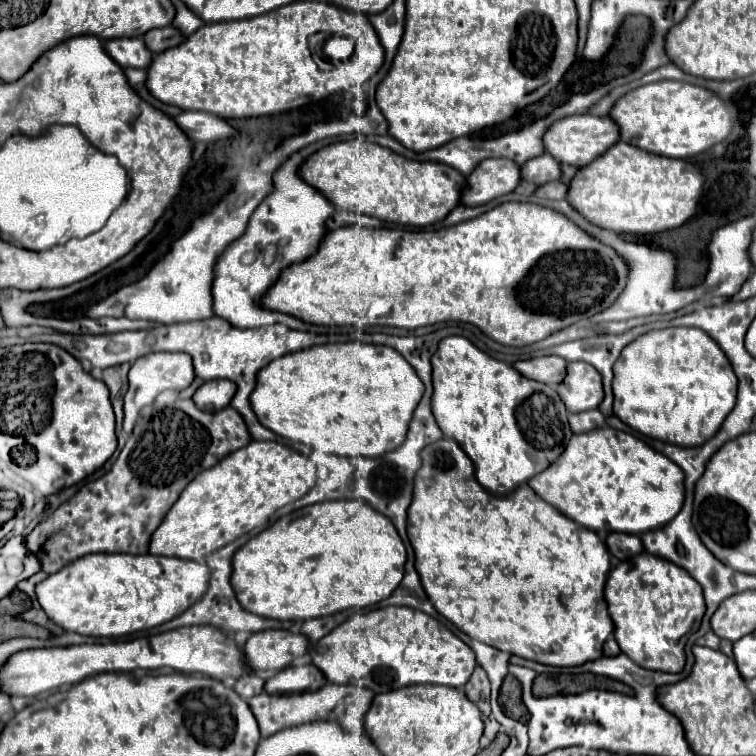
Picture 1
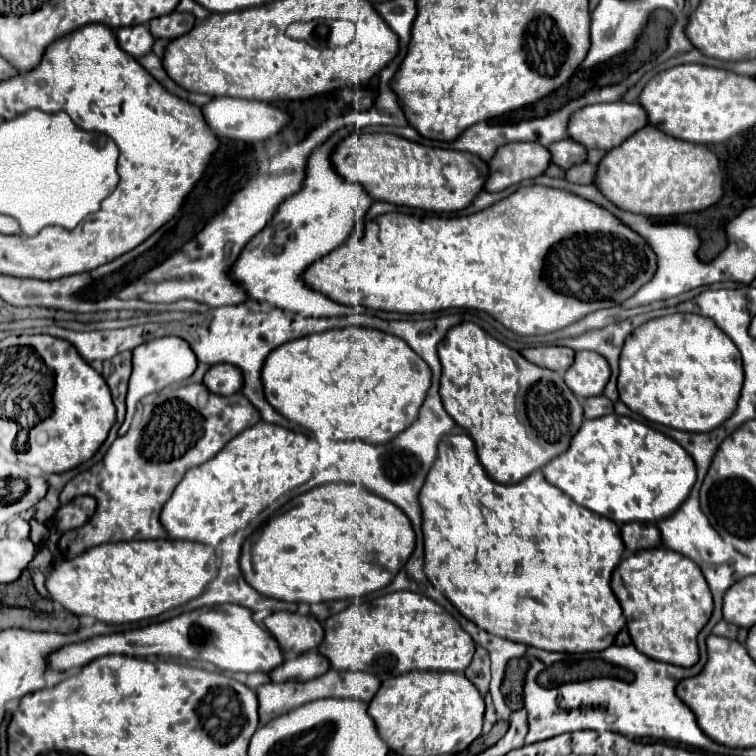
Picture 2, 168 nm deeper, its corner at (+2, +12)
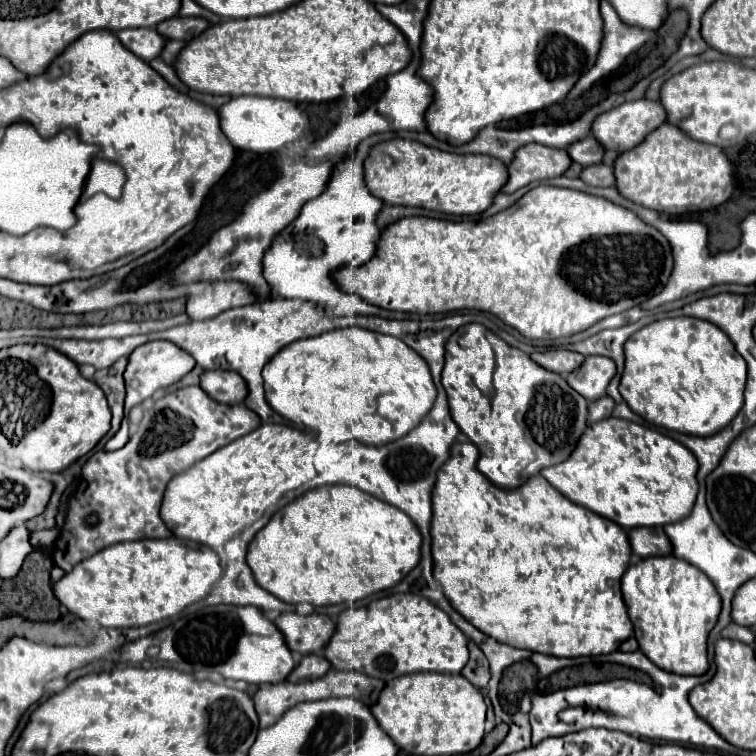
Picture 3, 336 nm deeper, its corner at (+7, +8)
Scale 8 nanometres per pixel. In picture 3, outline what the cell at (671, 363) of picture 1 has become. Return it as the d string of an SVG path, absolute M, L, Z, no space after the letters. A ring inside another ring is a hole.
M666 318L632 334L624 344L626 366L620 394L644 420L692 436L712 436L726 428L744 404L746 362L730 338L700 318Z

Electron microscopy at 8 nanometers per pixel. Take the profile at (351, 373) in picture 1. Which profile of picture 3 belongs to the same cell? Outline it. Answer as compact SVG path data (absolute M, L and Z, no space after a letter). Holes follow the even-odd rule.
M350 326L344 330L332 330L316 338L304 338L288 348L282 348L262 372L266 402L274 412L294 422L300 428L318 432L318 442L348 442L358 440L370 446L388 444L408 434L426 412L432 408L436 388L428 370L428 364L410 350L400 338L376 334Z

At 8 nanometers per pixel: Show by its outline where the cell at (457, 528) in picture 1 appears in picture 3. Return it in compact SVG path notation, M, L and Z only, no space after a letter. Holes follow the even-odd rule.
M456 442L450 448L450 458L444 462L444 466L436 474L436 484L432 490L432 522L430 522L430 536L432 536L432 562L434 562L434 578L438 586L442 588L444 596L450 600L452 608L460 612L472 626L476 626L480 632L488 634L490 638L504 642L514 648L524 648L530 652L542 652L552 656L564 656L564 658L576 658L576 656L598 656L598 654L610 654L618 650L618 646L630 636L632 622L626 612L626 604L620 594L620 578L630 562L630 544L628 534L622 526L616 526L612 520L606 520L574 502L570 502L566 496L562 496L554 486L548 484L540 474L530 476L528 482L524 482L520 488L504 490L488 482L486 476L482 476L476 468L478 462L478 448L472 442Z

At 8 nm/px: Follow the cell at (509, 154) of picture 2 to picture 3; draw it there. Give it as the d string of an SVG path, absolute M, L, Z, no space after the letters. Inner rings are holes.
M526 144L514 152L514 160L506 166L508 180L500 192L512 194L530 182L562 176L570 162L572 160L566 150L548 148L542 144Z

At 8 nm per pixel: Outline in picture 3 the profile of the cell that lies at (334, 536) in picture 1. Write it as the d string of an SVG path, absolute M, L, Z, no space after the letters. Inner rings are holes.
M320 486L308 490L254 536L248 546L246 562L252 568L260 588L272 592L288 604L308 602L312 606L328 606L340 602L356 602L374 592L396 586L420 560L420 532L416 524L398 508L354 488L354 486Z

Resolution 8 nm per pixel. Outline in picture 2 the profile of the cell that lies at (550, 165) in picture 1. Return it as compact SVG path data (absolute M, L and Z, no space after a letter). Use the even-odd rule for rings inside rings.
M571 138L551 144L549 150L553 156L553 164L559 164L563 168L571 168L573 164L587 160L587 148L575 140L571 140Z

